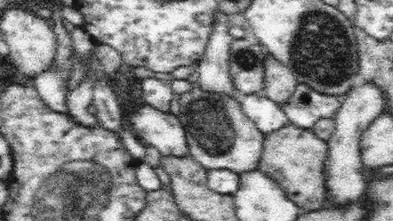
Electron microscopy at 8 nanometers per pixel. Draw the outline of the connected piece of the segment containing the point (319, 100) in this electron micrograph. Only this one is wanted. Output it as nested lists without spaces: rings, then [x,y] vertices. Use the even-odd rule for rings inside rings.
[[[299,84],[291,102],[282,108],[290,123],[310,130],[319,119],[335,116],[352,94],[354,92],[348,90],[342,95],[326,95],[306,84]]]

